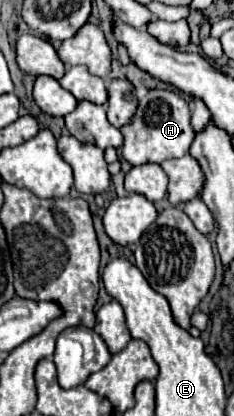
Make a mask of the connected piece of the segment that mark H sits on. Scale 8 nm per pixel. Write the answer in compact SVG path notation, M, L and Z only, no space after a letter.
M149 89L147 95L141 99L133 121L129 125L121 127L121 133L125 137L125 143L121 147L121 155L131 165L161 163L165 159L183 157L189 151L191 139L195 137L195 131L191 127L189 103L175 91Z

